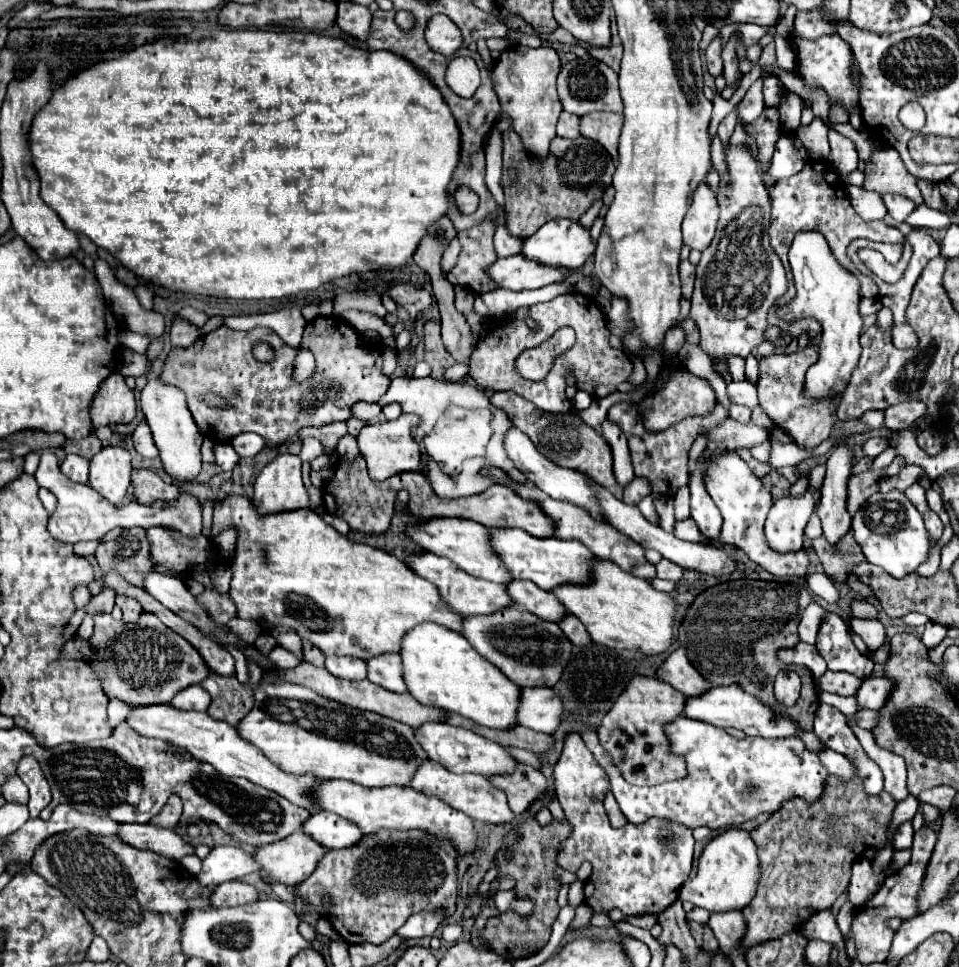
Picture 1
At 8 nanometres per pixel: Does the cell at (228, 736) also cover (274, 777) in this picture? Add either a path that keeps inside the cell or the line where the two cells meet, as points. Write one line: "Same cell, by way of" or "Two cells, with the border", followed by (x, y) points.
Same cell, by way of (250, 755)

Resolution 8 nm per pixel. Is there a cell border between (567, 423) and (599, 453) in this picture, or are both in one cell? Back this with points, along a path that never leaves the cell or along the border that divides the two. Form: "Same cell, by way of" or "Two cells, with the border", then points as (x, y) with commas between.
Same cell, by way of (583, 436)

